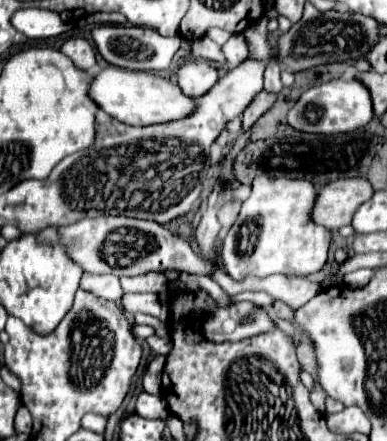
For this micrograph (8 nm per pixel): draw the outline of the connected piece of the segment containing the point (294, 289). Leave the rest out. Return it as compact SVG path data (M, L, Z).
M217 267L211 275L213 281L217 281L229 295L237 295L241 291L267 291L275 299L287 303L291 309L299 309L305 305L311 297L315 297L323 287L315 281L309 281L307 277L283 277L283 275L271 275L267 279L255 279L247 277L245 281L231 281L227 273L223 273L221 267Z

